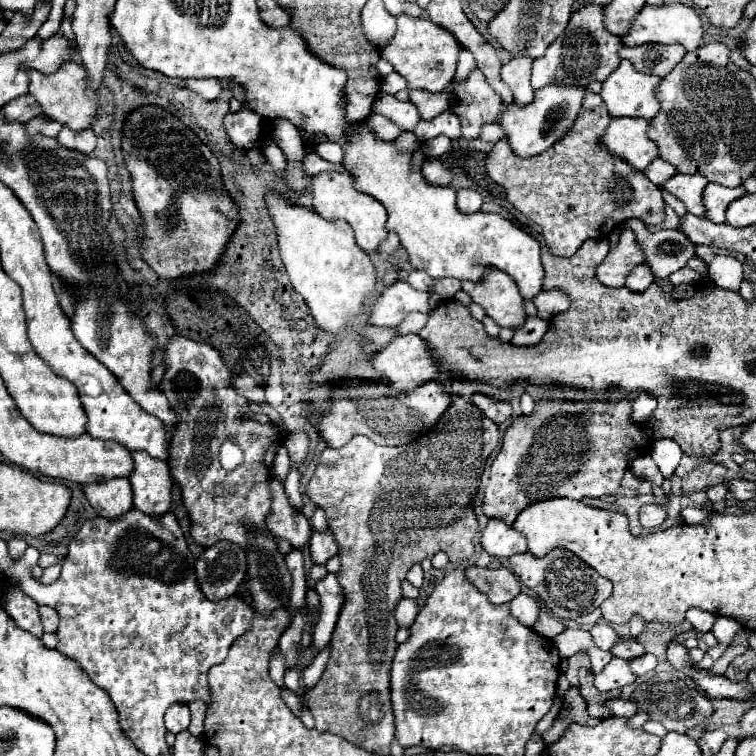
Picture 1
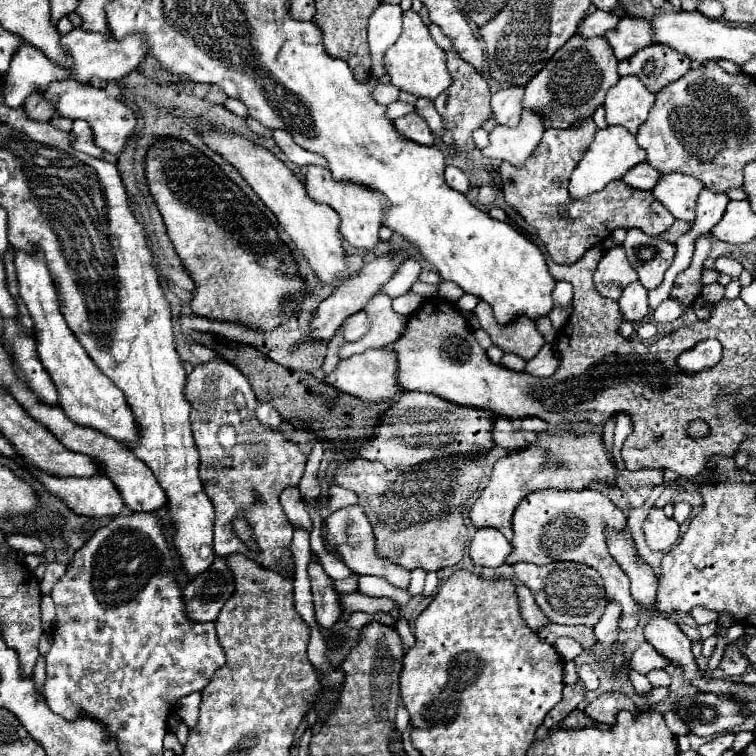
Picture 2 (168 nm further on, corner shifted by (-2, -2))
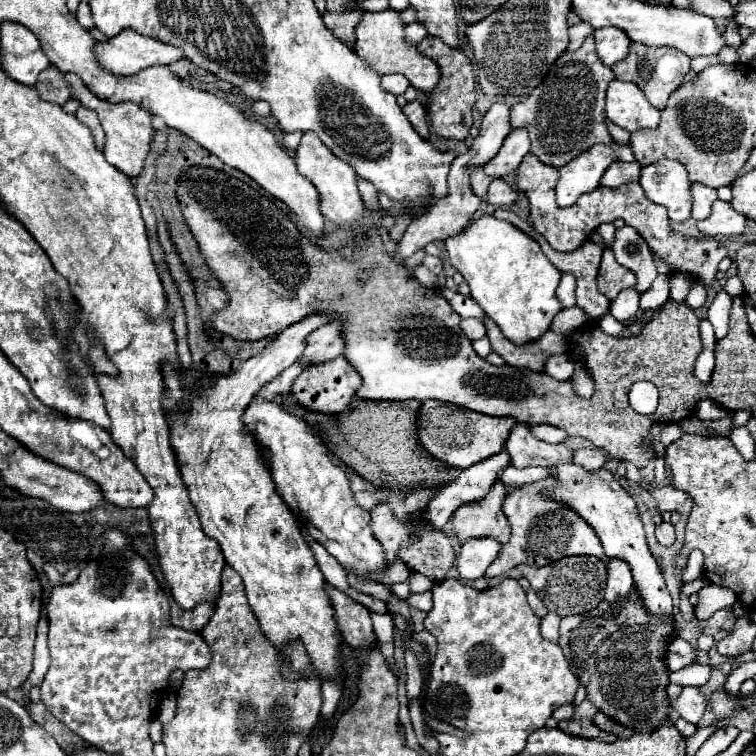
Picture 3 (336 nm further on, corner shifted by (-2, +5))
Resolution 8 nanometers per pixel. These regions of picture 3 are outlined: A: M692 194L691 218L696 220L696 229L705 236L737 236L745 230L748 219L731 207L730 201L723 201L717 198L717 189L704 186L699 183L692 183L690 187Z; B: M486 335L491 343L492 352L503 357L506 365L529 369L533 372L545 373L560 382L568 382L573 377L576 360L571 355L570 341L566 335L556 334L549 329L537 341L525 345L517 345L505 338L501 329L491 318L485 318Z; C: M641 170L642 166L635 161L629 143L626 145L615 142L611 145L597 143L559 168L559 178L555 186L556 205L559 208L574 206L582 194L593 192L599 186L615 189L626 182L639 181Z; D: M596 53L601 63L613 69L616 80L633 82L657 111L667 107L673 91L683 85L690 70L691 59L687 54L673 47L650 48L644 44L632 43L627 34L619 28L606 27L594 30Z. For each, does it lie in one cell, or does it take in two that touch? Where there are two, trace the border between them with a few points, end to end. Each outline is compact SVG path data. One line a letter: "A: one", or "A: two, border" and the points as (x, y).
A: two, border (717, 198), (710, 205), (710, 214), (696, 221)
B: two, border (570, 352), (553, 354), (544, 363), (544, 372)
C: two, border (634, 161), (614, 161), (600, 177), (599, 185)
D: two, border (631, 42), (626, 56), (610, 66)

